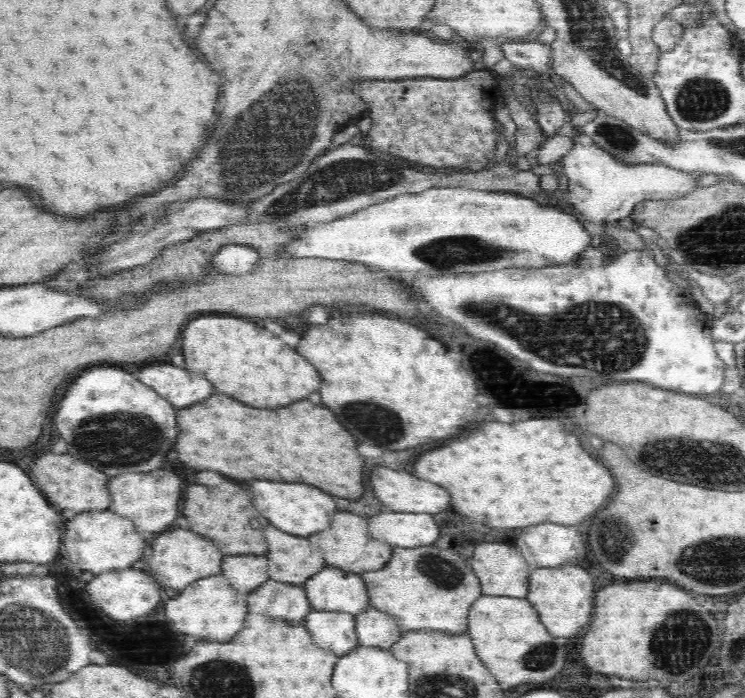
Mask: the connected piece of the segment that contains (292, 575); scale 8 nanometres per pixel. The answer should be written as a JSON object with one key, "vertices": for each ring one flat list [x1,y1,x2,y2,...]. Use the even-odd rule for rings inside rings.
{"vertices":[[274,525,268,526,264,530,264,534,266,534,265,539,268,541,268,552,265,556,268,561,268,574,271,580,302,586,305,581,309,580,310,576,320,572,326,565,320,551,312,548,307,537,282,532]]}

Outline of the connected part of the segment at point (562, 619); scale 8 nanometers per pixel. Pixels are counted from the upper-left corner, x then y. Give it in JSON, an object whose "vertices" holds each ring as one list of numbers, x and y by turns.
{"vertices":[[578,564,560,565,556,568,535,568,529,572,529,590,526,596,534,610,540,615,540,622,552,636,570,638,580,632,582,626,592,620,594,608,594,580,589,568]]}

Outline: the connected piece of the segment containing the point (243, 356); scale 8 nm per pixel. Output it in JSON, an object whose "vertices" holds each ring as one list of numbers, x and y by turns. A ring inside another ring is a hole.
{"vertices":[[206,314,192,320,182,332,182,352,186,358,185,368,188,371,204,375,213,384,216,392,228,394,244,404,252,404,254,408,280,408,284,404,292,404,292,400,304,400,312,392,320,390,322,377,316,367,300,354,296,354,280,338,244,318]]}

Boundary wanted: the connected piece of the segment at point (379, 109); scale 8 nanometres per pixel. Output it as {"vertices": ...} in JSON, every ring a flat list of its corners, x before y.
{"vertices":[[479,66,467,75,456,78,430,78,367,80,354,84,355,95,367,101,368,116,372,118,367,135,361,134,357,140,372,152,398,156,424,168,462,168,476,172,491,165,500,138,500,123,494,124,496,100,501,96,498,74]]}

